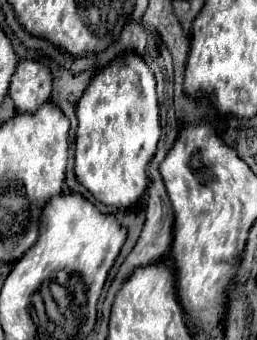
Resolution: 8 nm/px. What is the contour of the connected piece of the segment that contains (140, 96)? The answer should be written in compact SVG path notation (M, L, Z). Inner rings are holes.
M136 53L116 59L102 69L84 91L76 107L76 155L74 175L96 201L116 209L132 209L142 203L148 187L148 163L160 139L160 115L152 69Z

